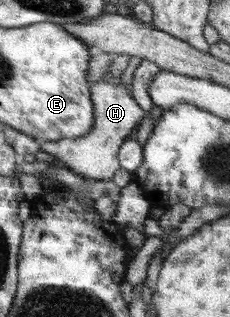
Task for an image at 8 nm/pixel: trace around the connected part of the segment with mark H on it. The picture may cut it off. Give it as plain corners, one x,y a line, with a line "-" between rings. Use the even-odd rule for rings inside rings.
106,67
104,77
98,79
92,88
92,102
94,104
94,127
82,138
64,138
58,141
40,142
40,150
52,154
55,163
65,166
85,179
112,180
114,172
120,170
118,164
118,150
126,138
134,132
134,128
140,124
144,116
149,117
148,112
136,104
137,100
119,81
114,85
108,81
110,68

